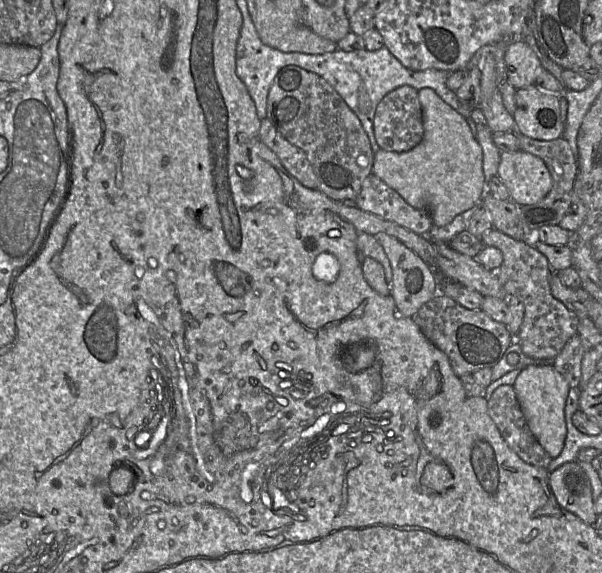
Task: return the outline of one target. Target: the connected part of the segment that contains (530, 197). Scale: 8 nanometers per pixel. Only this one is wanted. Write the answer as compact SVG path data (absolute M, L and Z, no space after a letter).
M522 150L501 152L497 176L518 206L539 202L552 187L552 177L545 162Z

